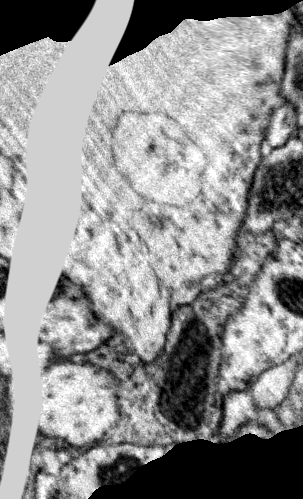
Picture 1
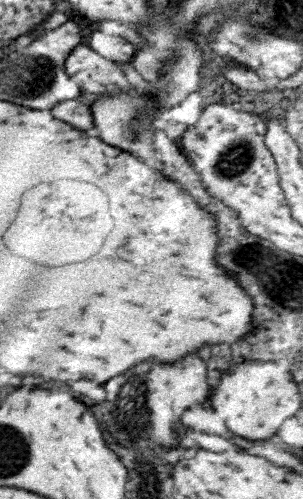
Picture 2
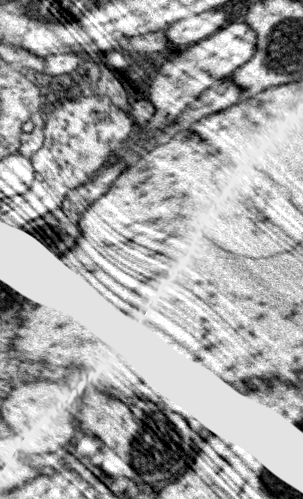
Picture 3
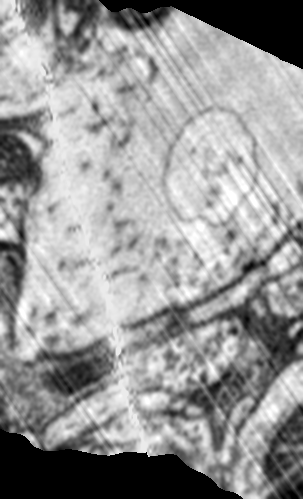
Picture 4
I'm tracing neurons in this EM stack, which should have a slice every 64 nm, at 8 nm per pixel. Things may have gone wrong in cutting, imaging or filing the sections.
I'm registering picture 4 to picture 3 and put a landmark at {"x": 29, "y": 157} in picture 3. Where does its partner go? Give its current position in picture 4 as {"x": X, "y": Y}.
{"x": 145, "y": 397}

